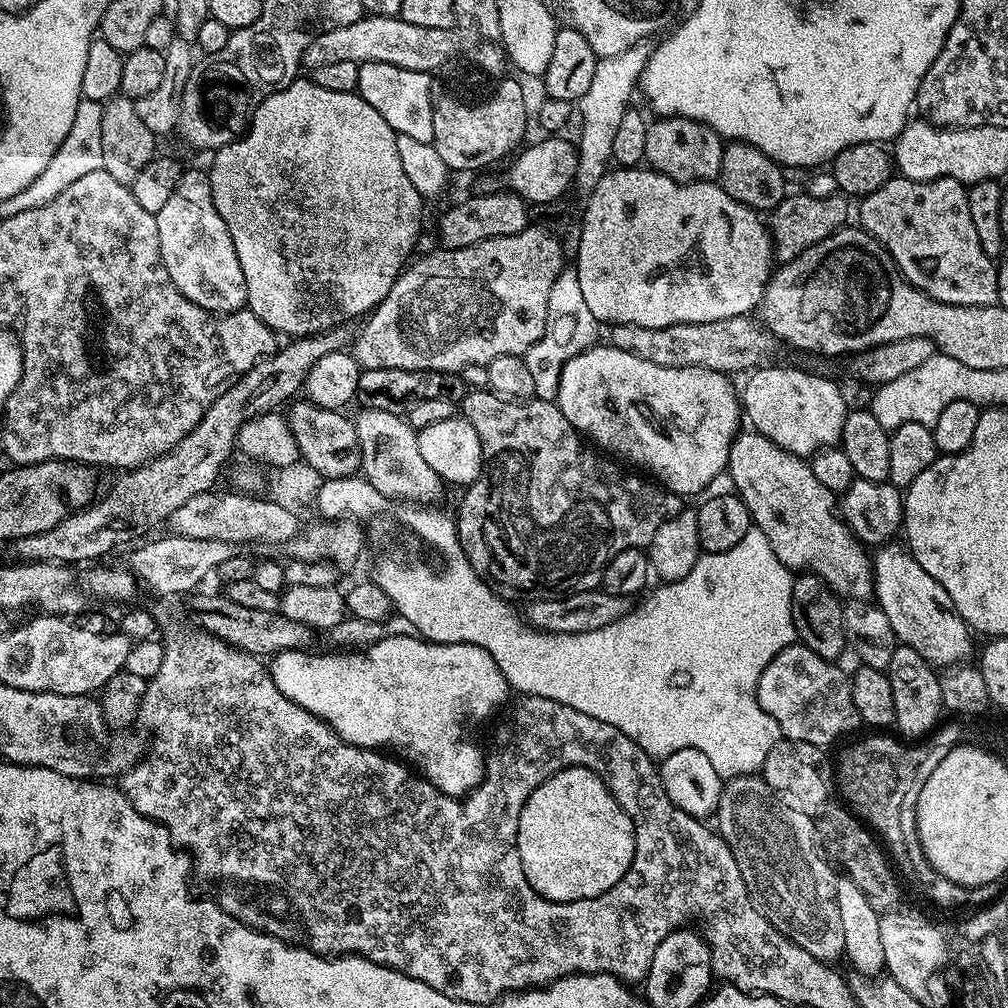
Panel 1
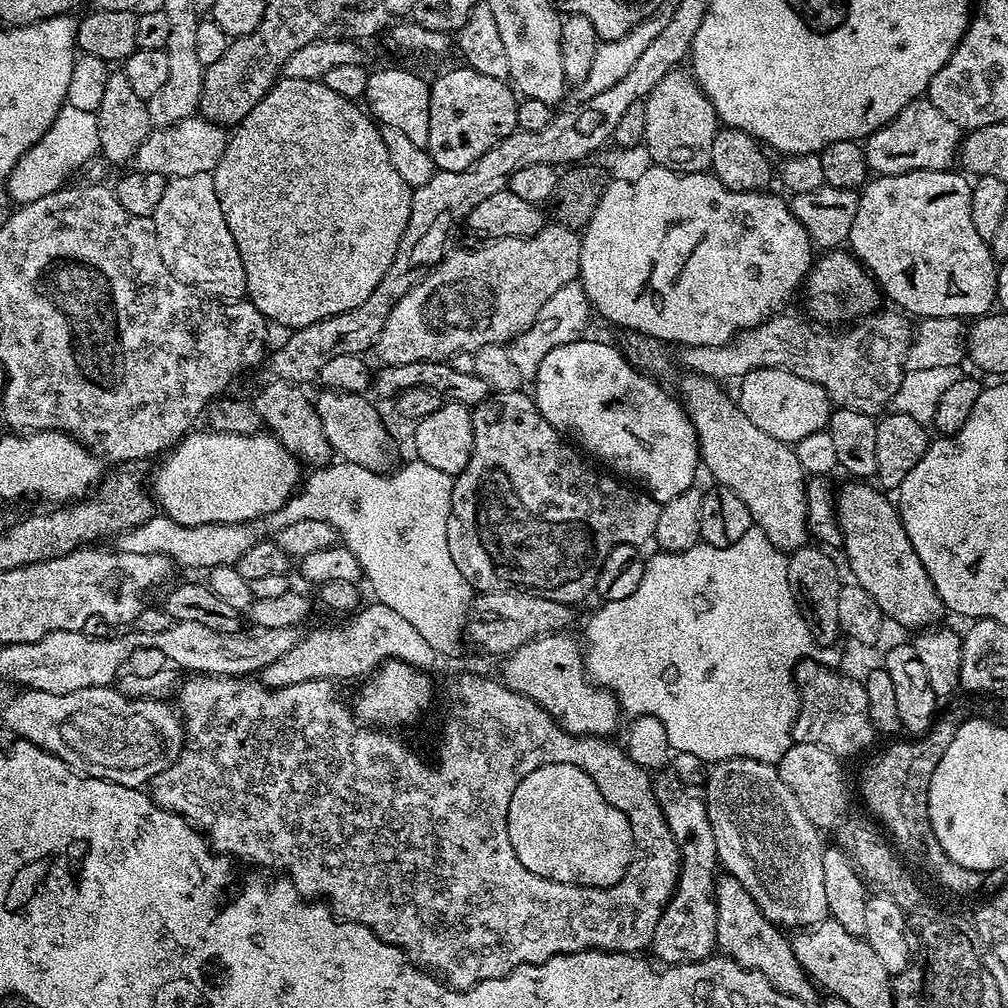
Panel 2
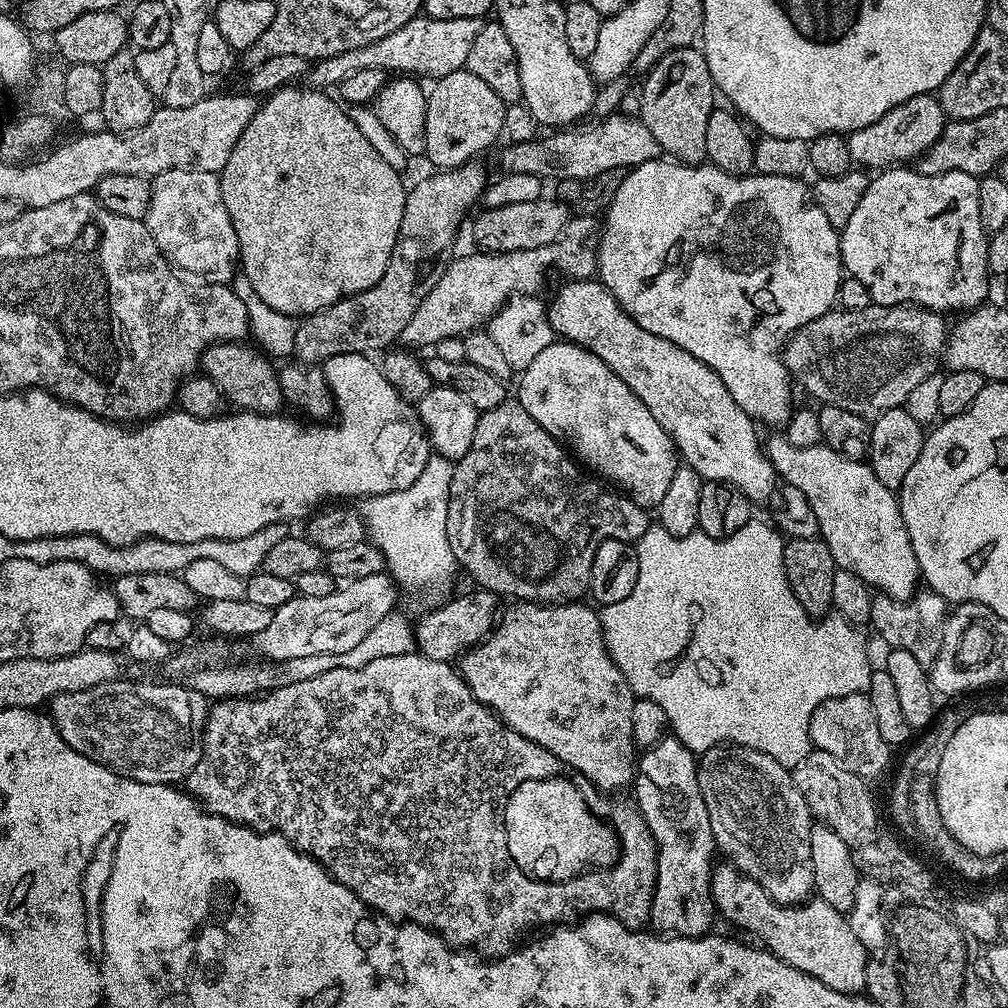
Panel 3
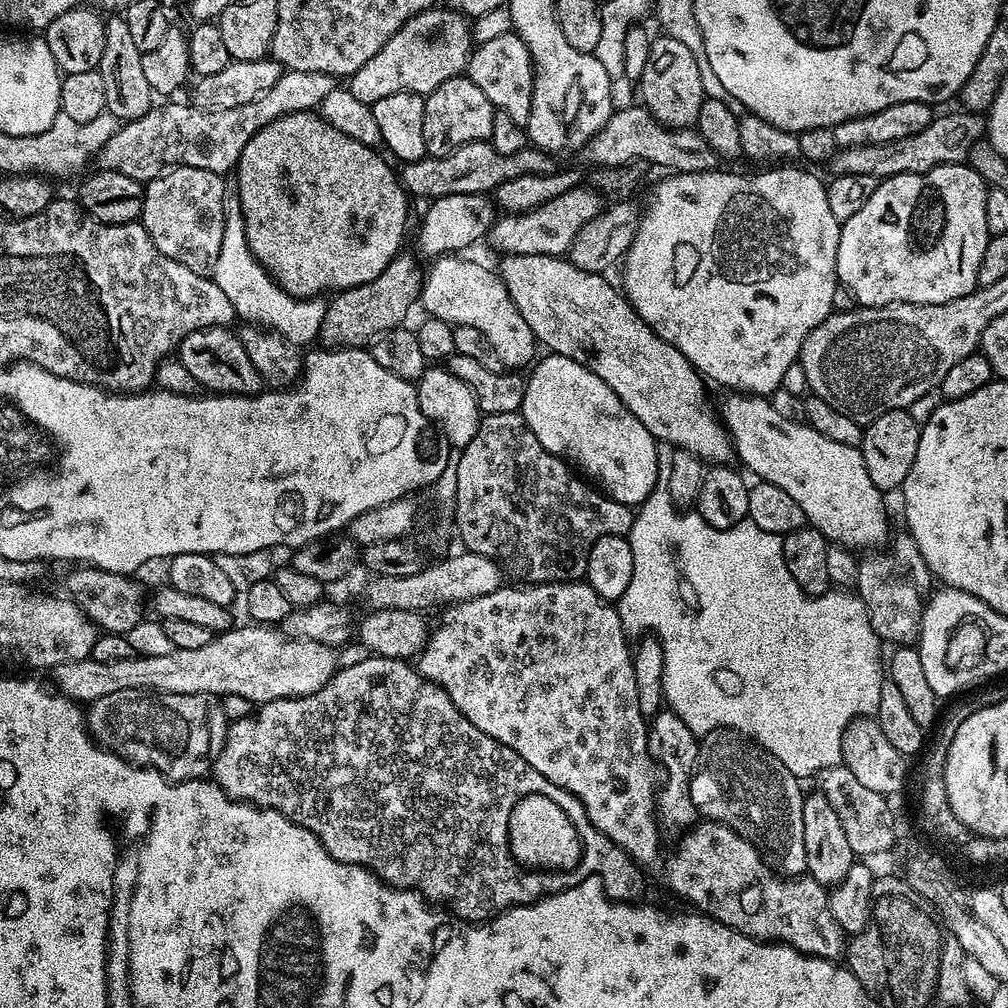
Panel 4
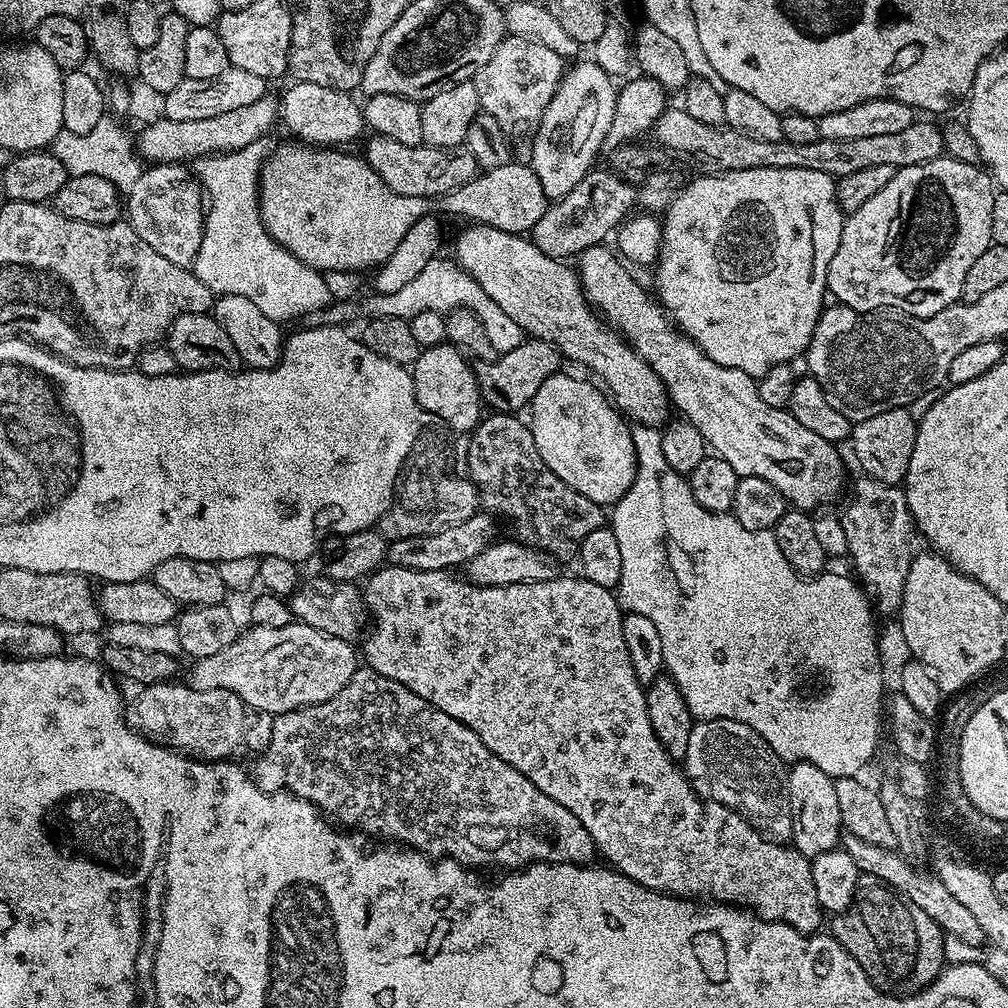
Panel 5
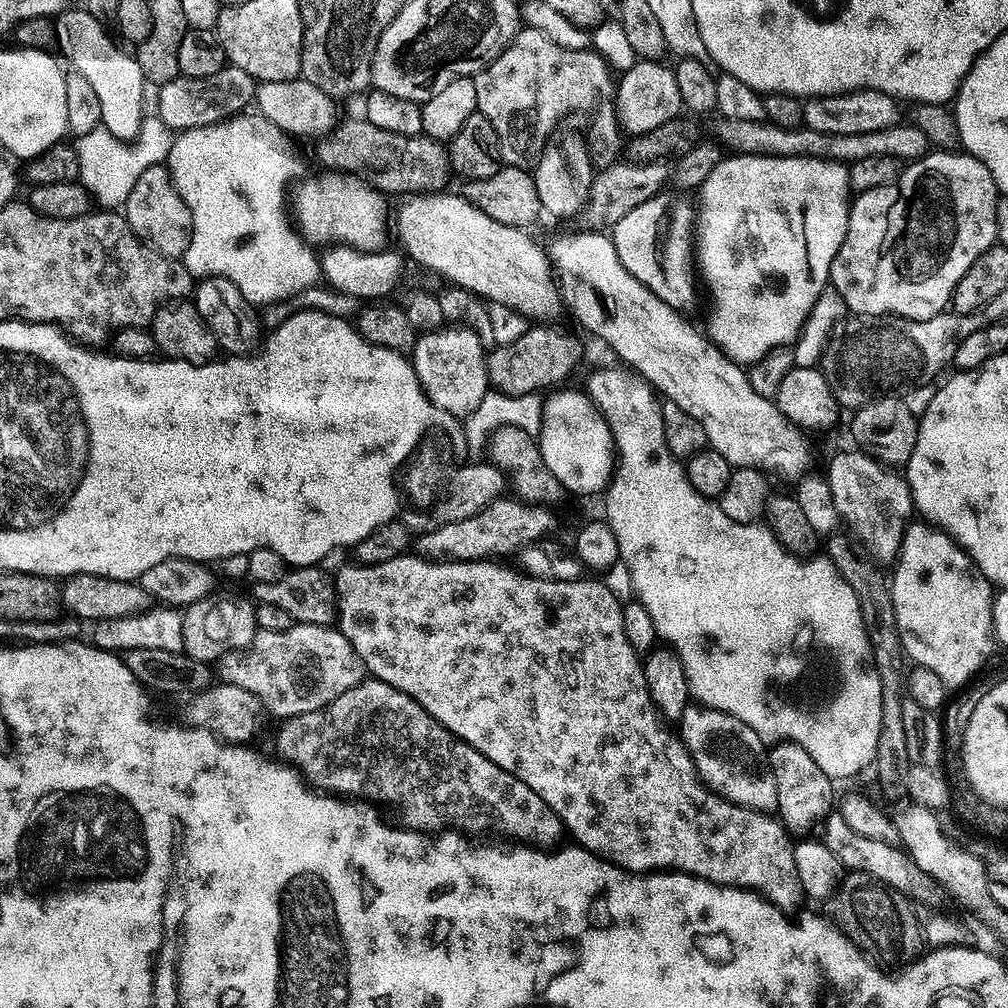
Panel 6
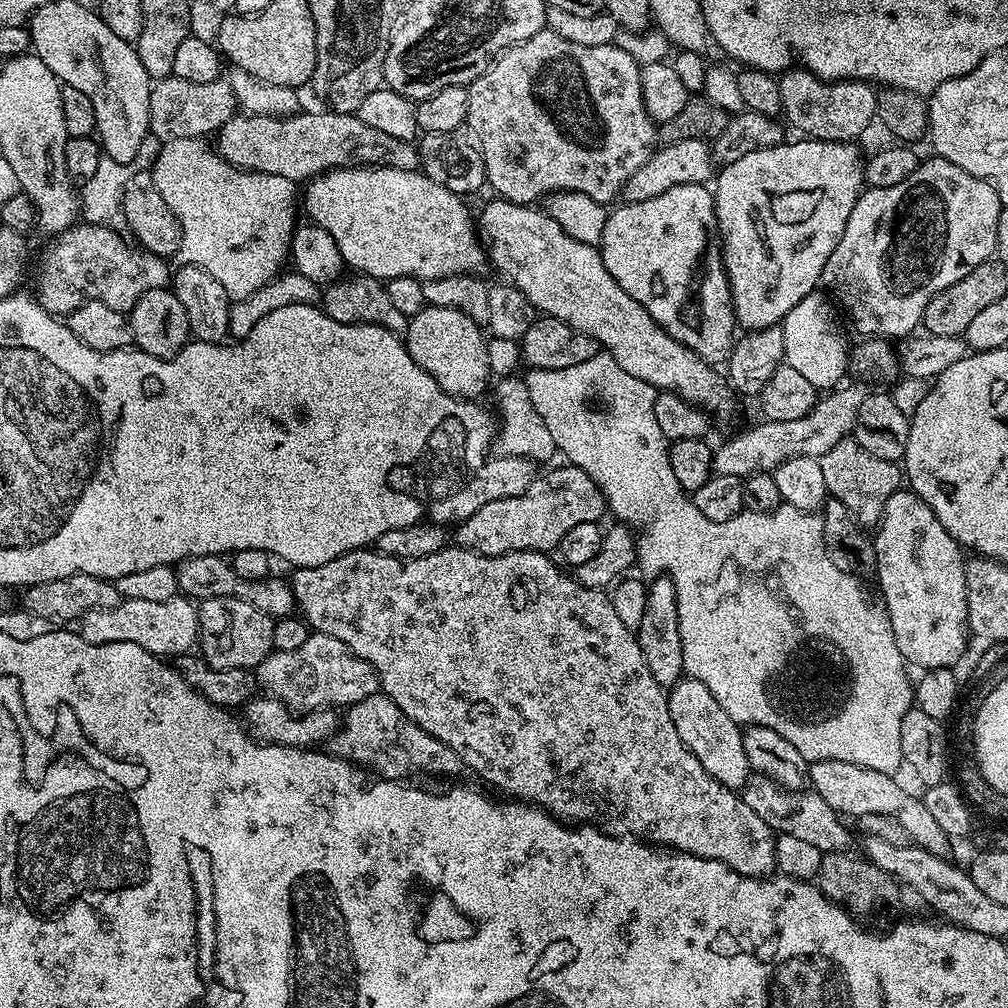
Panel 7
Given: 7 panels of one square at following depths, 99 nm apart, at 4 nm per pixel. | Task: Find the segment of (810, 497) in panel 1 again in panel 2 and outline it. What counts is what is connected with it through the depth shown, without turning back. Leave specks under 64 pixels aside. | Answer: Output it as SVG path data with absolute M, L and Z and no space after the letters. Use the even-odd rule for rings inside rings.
M684 374L680 380L678 399L692 419L703 467L708 467L719 487L734 490L734 494L746 502L753 525L764 531L775 548L791 554L810 540L804 467L798 462L793 445L770 438L766 430L758 430L758 426L746 418L739 403L720 388L723 387L708 376Z

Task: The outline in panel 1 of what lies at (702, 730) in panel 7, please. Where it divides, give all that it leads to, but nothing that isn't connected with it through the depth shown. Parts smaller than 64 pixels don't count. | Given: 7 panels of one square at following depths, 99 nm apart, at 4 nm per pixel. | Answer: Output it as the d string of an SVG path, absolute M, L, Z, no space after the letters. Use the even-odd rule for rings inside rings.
M753 774L734 776L725 783L716 807L714 828L733 851L734 861L738 862L738 870L742 870L746 890L761 914L783 936L802 946L802 950L814 954L814 958L825 962L836 962L836 959L841 959L844 956L844 939L842 918L838 914L836 901L838 876L818 843L816 820L803 807L781 802L768 789L763 775Z

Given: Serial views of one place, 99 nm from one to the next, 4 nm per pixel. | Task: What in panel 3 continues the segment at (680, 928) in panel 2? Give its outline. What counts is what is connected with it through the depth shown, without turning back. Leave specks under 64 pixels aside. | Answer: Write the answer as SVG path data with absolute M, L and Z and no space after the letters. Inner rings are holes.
M668 734L643 749L634 776L635 803L656 843L656 885L650 924L666 936L709 935L713 931L712 919L718 916L712 900L712 855L717 855L718 849L698 786L697 763L694 753Z

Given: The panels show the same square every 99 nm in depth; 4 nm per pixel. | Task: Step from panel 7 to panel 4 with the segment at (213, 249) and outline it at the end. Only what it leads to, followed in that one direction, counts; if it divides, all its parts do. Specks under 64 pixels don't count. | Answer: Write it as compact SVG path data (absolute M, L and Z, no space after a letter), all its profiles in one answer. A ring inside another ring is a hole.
M229 211L224 217L222 246L218 250L218 258L210 269L210 278L218 286L218 290L222 290L222 294L226 294L226 298L230 298L230 306L234 306L237 317L241 321L244 319L244 322L247 322L249 325L259 326L265 330L277 332L282 338L286 338L286 342L297 346L305 346L304 344L310 343L311 340L315 341L319 337L322 318L326 318L328 300L324 298L291 296L272 277L272 273L260 265L258 258L254 258L254 254L248 248L248 243L246 242L244 219L241 218L239 211Z

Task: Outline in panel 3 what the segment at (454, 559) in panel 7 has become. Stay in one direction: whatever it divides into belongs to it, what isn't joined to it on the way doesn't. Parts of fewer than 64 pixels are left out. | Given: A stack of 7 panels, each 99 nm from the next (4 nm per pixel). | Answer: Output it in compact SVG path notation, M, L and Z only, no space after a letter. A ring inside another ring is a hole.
M516 602L513 608L503 609L498 623L489 632L485 640L469 648L459 657L458 671L462 679L466 682L468 689L472 691L472 696L478 702L482 702L497 716L506 727L514 729L518 734L522 734L525 739L550 750L554 758L561 765L573 768L576 772L581 772L592 784L597 784L604 792L616 792L619 788L624 788L633 783L634 773L638 768L638 745L634 738L634 730L630 727L630 710L634 693L631 686L626 682L622 670L610 658L610 654L604 645L604 635L600 625L600 613L595 607L587 608L584 602L565 602L563 604L545 604L543 602ZM717 863L712 870L712 900L721 917L753 932L755 939L778 959L818 978L830 990L849 994L865 991L870 952L858 942L854 930L850 930L845 913L834 910L830 902L819 898L809 898L799 904L777 904L758 882L741 875L732 863L723 863Z

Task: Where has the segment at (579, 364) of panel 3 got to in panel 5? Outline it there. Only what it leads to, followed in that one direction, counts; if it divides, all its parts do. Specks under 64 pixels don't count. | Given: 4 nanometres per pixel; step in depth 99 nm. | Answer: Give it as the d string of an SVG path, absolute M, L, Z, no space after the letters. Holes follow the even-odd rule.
M561 370L546 378L546 382L538 386L538 394L534 394L530 405L534 446L538 446L542 462L546 462L566 486L578 490L578 494L595 504L614 505L630 490L636 477L632 428L599 387L596 389L588 380L567 376L566 372Z

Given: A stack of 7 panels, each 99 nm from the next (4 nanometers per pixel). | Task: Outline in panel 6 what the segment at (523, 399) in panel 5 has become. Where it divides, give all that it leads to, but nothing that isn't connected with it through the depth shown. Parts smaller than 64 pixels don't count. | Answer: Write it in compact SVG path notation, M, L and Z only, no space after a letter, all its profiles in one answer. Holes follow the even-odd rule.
M548 322L537 323L528 327L516 342L493 347L487 353L488 382L495 391L506 395L530 395L543 393L543 388L563 385L560 383L579 366L584 348L574 333L552 326Z

